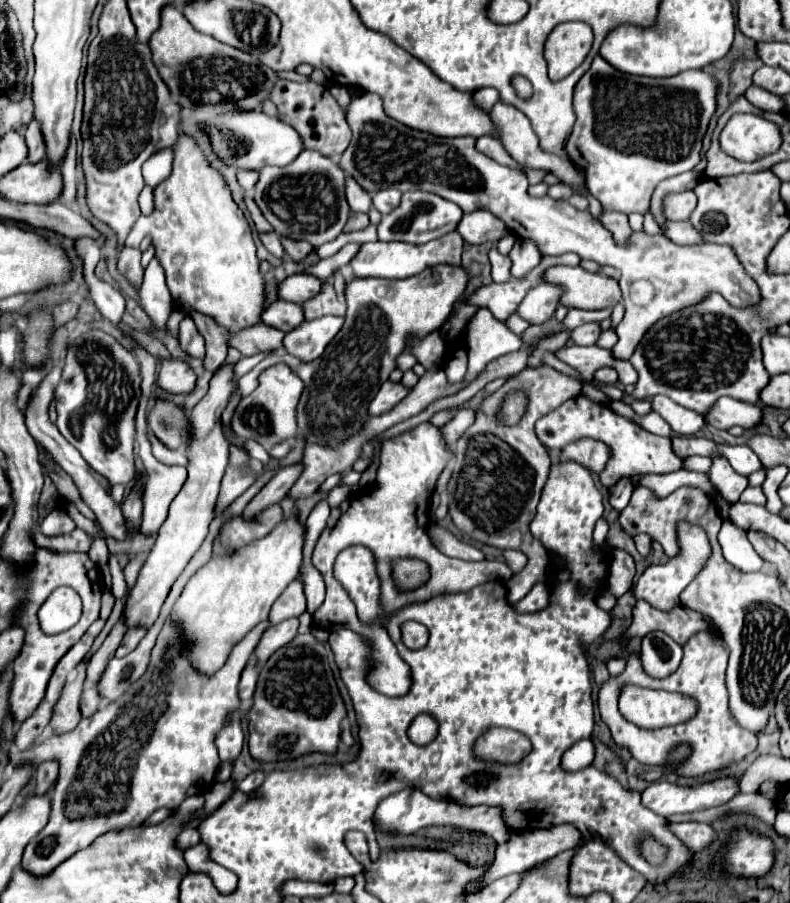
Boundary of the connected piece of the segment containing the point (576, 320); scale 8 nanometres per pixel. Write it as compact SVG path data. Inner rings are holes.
M572 308L572 310L568 310L568 316L564 318L564 326L568 330L574 330L574 328L586 324L586 322L602 322L604 318L610 318L610 314L612 314L612 310L608 310L608 308L606 310L596 310L596 312L586 312L586 310Z

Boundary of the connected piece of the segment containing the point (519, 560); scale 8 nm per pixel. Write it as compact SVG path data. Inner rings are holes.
M506 550L504 552L504 560L506 560L506 564L510 566L510 570L514 572L514 574L518 574L524 566L526 566L526 556L522 554L522 552L518 552L518 550Z

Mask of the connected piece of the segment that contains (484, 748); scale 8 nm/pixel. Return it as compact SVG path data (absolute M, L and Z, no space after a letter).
M490 728L476 740L474 752L482 760L496 762L520 762L530 752L530 740L510 728Z

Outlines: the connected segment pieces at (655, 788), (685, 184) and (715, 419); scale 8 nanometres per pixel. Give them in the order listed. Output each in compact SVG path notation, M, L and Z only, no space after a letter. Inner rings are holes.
M734 778L714 780L696 788L684 788L670 782L652 782L642 792L642 804L660 816L672 816L726 804L738 792L740 790Z
M694 172L678 174L678 176L668 178L668 180L664 180L664 182L658 184L658 188L654 190L654 196L652 196L652 204L650 204L650 206L652 206L652 212L654 212L654 216L656 216L656 220L658 220L660 226L662 226L662 222L666 220L666 218L662 216L662 200L664 200L664 196L666 196L668 192L692 190L696 184L698 184L698 176L696 176Z
M720 398L710 412L706 412L704 420L708 426L714 426L718 430L728 430L732 426L742 428L754 428L762 418L762 410L756 404L738 402L734 398Z

